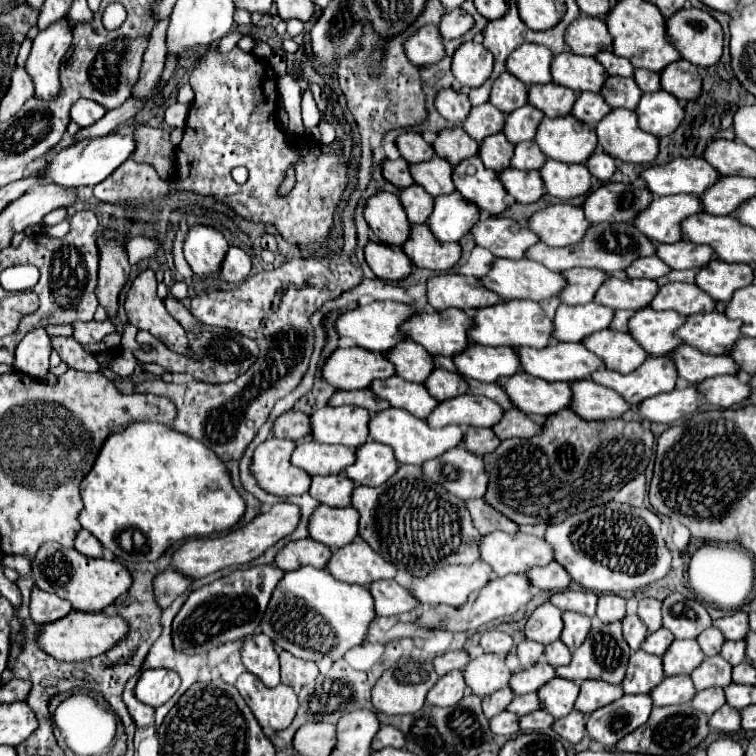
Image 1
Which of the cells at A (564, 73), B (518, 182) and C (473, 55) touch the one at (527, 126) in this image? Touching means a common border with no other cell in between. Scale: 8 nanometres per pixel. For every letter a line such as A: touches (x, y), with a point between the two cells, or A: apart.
A: apart
B: apart
C: apart

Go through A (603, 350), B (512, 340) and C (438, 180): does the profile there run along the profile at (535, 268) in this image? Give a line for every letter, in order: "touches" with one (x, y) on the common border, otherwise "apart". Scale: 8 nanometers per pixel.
A: apart
B: touches (522, 299)
C: apart

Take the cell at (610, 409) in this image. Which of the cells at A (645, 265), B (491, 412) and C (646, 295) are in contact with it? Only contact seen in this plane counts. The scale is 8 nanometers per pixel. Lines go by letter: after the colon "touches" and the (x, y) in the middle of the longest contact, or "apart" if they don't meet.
A: apart
B: apart
C: apart

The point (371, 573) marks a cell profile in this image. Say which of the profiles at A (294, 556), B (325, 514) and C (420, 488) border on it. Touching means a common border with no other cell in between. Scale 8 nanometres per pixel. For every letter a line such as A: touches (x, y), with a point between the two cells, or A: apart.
A: touches (330, 559)
B: touches (346, 545)
C: touches (379, 553)

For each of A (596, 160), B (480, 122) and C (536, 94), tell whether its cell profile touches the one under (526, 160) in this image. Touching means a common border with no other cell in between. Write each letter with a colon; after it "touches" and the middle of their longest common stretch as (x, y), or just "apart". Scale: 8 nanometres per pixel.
A: apart
B: apart
C: apart

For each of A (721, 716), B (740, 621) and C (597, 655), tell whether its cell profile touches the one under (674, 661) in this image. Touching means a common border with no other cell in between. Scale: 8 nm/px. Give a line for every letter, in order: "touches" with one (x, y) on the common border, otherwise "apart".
A: apart
B: apart
C: apart

